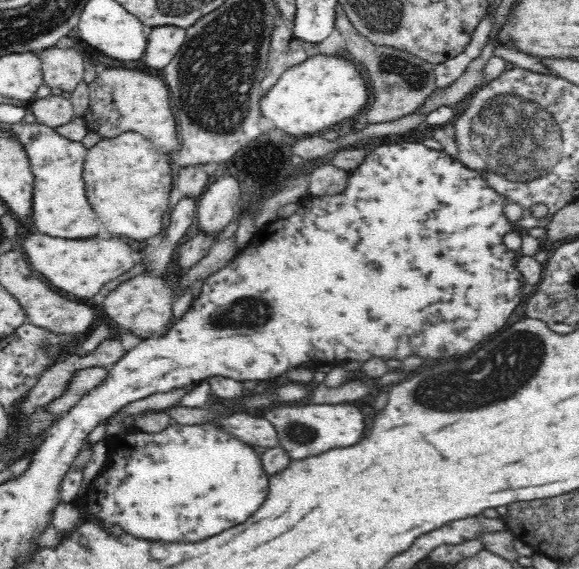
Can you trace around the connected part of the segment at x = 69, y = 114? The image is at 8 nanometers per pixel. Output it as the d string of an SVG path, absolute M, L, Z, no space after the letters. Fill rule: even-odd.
M52 94L33 102L31 110L38 123L53 129L72 122L75 117L71 101Z

